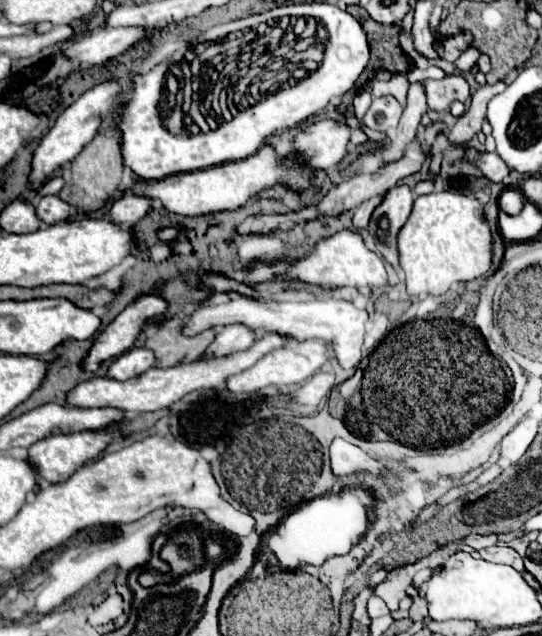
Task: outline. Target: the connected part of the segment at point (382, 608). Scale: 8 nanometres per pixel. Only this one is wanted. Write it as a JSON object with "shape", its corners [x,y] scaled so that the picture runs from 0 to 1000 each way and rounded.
{"shape":[[[688,937],[688,940],[681,943],[681,950],[677,950],[677,962],[681,962],[685,972],[696,972],[696,969],[714,965],[714,953],[710,953],[710,947],[707,947],[699,937]]]}

